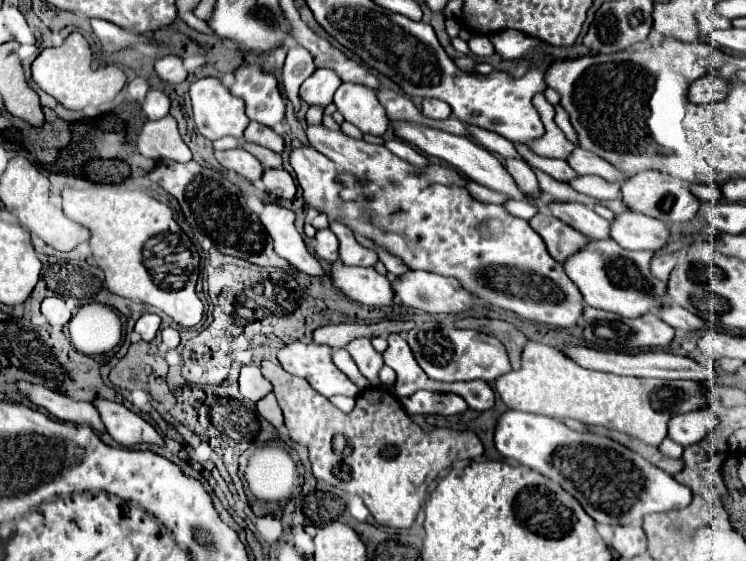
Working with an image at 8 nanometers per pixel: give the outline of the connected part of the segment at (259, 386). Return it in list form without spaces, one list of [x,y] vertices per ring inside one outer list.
[[[243,366],[239,376],[239,388],[243,398],[251,402],[259,402],[263,396],[271,392],[271,382],[261,374],[259,366]]]

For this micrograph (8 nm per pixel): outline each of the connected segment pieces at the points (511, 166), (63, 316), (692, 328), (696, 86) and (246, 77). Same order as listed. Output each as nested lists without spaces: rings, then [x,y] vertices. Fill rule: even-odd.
[[[505,158],[505,168],[511,172],[511,176],[515,178],[517,186],[523,192],[527,192],[527,194],[537,194],[539,192],[539,184],[537,184],[535,172],[527,162],[523,162],[519,158]]]
[[[57,296],[45,298],[43,304],[41,304],[41,312],[51,326],[65,326],[71,320],[71,310]]]
[[[667,304],[661,306],[659,310],[659,318],[663,322],[667,322],[669,326],[673,326],[679,332],[703,332],[703,320],[699,320],[695,314],[691,314],[689,310],[677,306],[677,304]]]
[[[706,74],[689,86],[689,100],[695,104],[711,104],[723,100],[729,92],[729,85],[719,77]]]
[[[257,64],[239,66],[231,84],[231,94],[239,96],[247,104],[247,116],[265,126],[275,126],[285,116],[285,102],[279,92],[279,82],[271,72],[265,72]]]

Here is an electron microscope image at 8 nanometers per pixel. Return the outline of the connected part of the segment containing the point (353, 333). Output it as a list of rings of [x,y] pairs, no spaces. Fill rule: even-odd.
[[[379,322],[379,324],[329,324],[313,332],[313,342],[327,344],[331,348],[343,348],[355,338],[387,336],[391,332],[405,332],[413,328],[411,322]]]

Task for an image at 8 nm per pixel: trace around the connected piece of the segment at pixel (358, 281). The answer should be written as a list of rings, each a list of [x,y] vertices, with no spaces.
[[[331,262],[329,278],[347,298],[367,306],[387,306],[393,302],[391,282],[379,274],[373,266],[345,266],[343,262]]]

